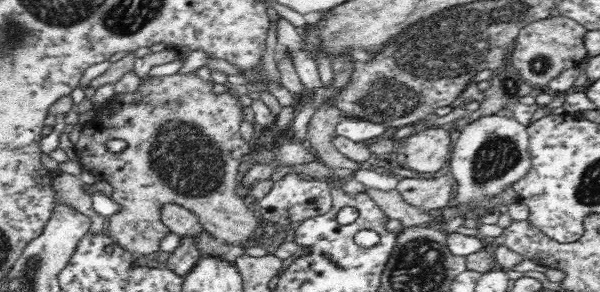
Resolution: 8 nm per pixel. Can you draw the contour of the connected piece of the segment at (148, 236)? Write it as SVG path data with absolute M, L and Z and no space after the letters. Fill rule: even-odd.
M175 73L170 76L161 76L156 78L149 85L139 85L137 90L133 94L125 94L125 96L113 96L107 102L100 107L110 107L114 110L114 115L95 116L89 122L82 126L80 132L80 138L77 144L75 144L76 155L78 160L96 180L107 181L113 186L113 192L111 192L110 198L114 203L119 205L119 210L115 214L111 214L108 217L107 225L104 232L108 234L109 239L115 243L115 245L121 247L125 251L129 251L135 256L151 254L151 252L157 252L160 250L160 243L170 234L170 229L164 224L161 219L161 206L167 204L167 202L175 202L184 208L187 208L193 214L198 217L198 220L205 228L205 231L209 232L217 242L225 245L232 245L235 247L243 247L246 249L254 244L257 227L260 225L260 219L254 214L254 207L251 206L248 200L242 198L238 194L239 182L237 182L238 167L244 161L243 156L247 156L251 153L252 147L250 141L245 141L245 138L241 135L241 124L245 120L243 108L241 102L236 97L229 93L222 93L215 95L211 93L211 88L214 82L205 82L198 77L195 77L193 73L190 75L179 75ZM109 140L122 140L126 145L121 152L113 152L107 147Z

